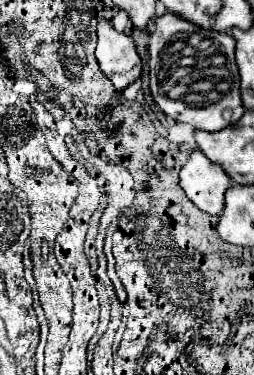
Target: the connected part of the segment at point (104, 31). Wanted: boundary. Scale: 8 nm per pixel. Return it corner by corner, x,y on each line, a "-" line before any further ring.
106,20
98,22
96,58
102,72
112,80
118,92
122,92
142,74
142,60
136,52
134,40
124,32
116,32

